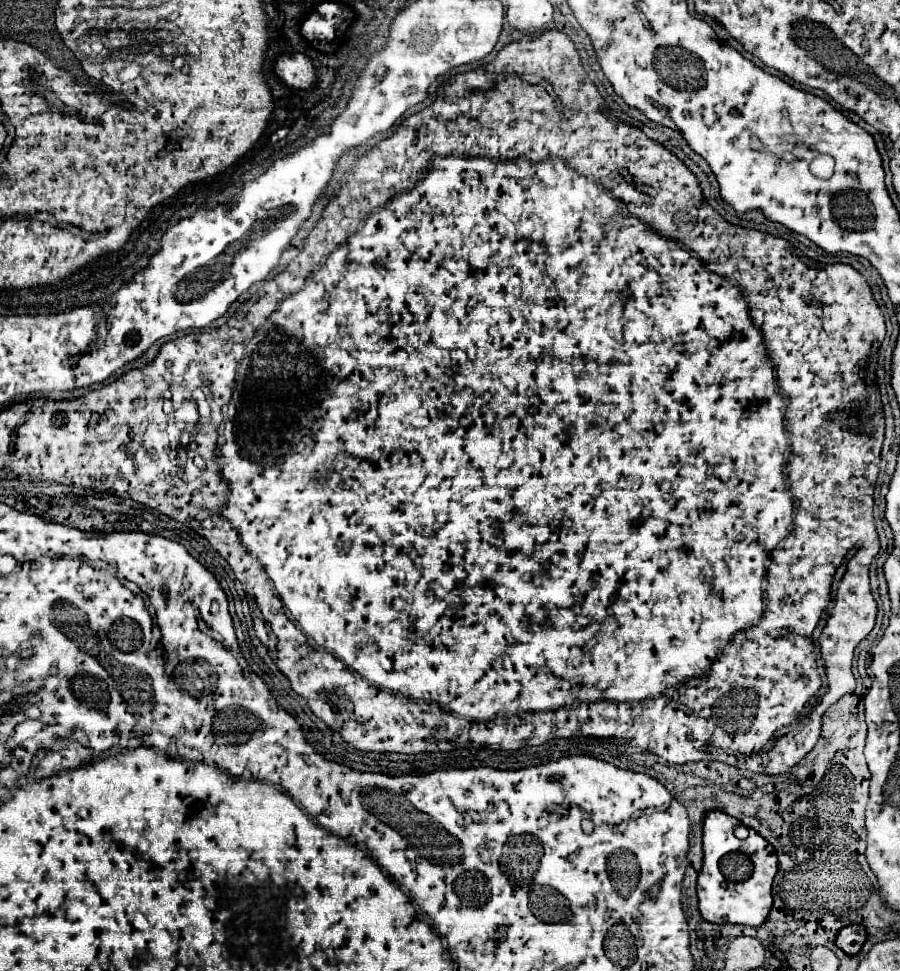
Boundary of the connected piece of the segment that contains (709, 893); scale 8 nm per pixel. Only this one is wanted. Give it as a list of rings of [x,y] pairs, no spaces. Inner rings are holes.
[[[714,809],[704,817],[704,865],[698,875],[698,909],[702,917],[710,923],[726,925],[752,925],[758,927],[766,921],[772,909],[772,879],[778,871],[778,859],[774,847],[766,843],[754,829],[748,829],[744,841],[734,837],[734,827],[740,825],[738,819]],[[738,853],[738,855],[728,855]]]

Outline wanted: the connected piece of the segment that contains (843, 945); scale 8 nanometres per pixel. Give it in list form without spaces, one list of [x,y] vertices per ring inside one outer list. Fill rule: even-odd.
[[[848,925],[848,927],[844,927],[844,929],[838,933],[836,945],[838,945],[844,953],[848,953],[848,955],[856,955],[856,953],[862,949],[866,937],[868,937],[868,935],[866,935],[864,925]]]

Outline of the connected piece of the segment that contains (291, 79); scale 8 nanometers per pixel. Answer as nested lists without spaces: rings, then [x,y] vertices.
[[[302,53],[280,55],[274,63],[274,73],[282,85],[294,89],[310,89],[316,81],[316,69]]]

